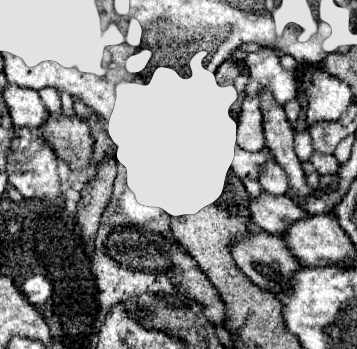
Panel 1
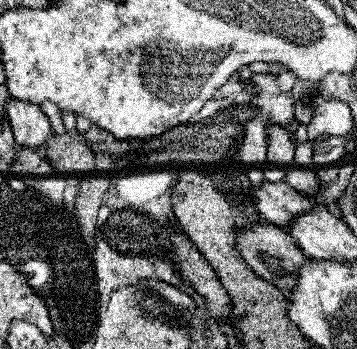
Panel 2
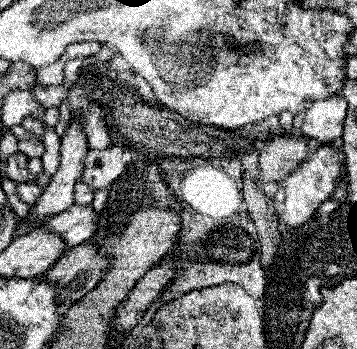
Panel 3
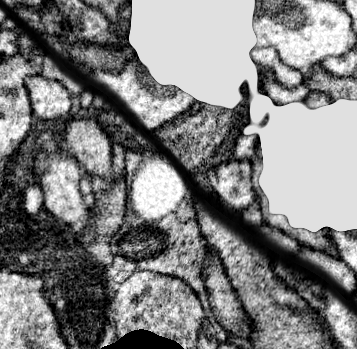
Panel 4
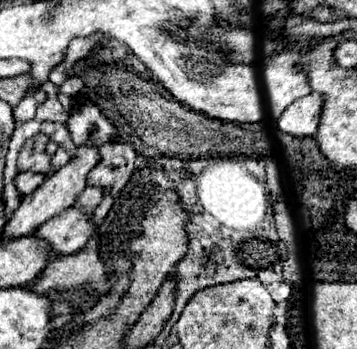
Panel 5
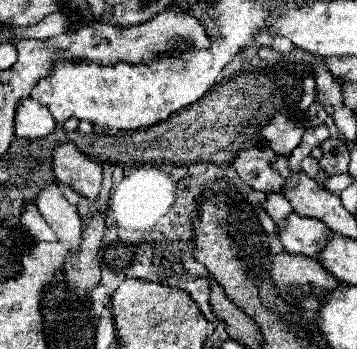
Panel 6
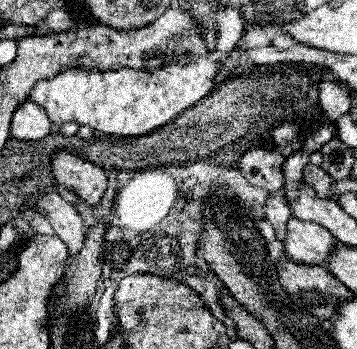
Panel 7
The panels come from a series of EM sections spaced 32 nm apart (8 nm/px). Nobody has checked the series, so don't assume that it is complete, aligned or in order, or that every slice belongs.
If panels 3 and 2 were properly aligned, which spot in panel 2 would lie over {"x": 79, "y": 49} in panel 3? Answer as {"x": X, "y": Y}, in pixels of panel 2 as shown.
{"x": 276, "y": 67}

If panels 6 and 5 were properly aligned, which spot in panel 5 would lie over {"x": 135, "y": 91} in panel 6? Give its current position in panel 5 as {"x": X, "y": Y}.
{"x": 246, "y": 90}

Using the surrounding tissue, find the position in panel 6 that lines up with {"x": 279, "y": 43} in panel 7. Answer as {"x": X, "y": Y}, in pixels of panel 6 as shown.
{"x": 279, "y": 42}

